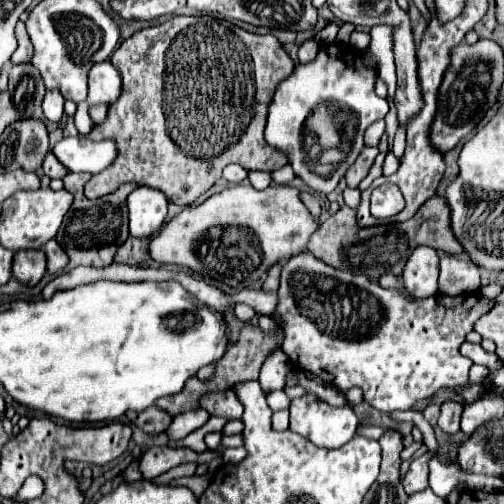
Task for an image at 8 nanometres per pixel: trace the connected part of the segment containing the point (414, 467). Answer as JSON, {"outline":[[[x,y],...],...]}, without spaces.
{"outline":[[[426,452],[420,458],[414,458],[406,476],[404,476],[404,490],[406,494],[416,494],[420,490],[428,488],[428,462],[434,456],[434,452]]]}

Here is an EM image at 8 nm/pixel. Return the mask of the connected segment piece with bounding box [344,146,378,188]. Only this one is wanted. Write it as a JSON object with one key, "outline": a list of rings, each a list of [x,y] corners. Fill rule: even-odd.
{"outline":[[[364,146],[364,150],[360,152],[360,156],[358,156],[358,160],[348,168],[348,172],[346,172],[346,184],[350,186],[350,188],[358,188],[358,184],[362,182],[362,178],[368,174],[368,170],[370,170],[370,166],[372,166],[372,162],[374,162],[374,158],[378,156],[378,148],[368,148],[368,146]]]}

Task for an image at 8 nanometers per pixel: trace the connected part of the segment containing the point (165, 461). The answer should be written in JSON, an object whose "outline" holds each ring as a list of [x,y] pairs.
{"outline":[[[150,446],[138,464],[138,470],[144,480],[152,482],[156,476],[168,472],[174,466],[180,466],[184,462],[198,462],[198,464],[210,464],[210,472],[214,472],[222,460],[216,456],[216,452],[206,450],[202,454],[192,452],[190,448],[168,448],[168,446]]]}

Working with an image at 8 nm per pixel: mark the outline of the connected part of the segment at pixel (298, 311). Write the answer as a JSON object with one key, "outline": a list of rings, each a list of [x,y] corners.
{"outline":[[[308,252],[296,254],[282,264],[276,318],[280,318],[284,330],[282,350],[296,368],[306,368],[320,376],[324,382],[338,386],[346,392],[352,386],[364,390],[364,400],[382,410],[412,410],[418,400],[432,396],[438,388],[446,386],[456,390],[466,402],[474,402],[484,396],[480,384],[468,380],[472,366],[470,358],[460,354],[460,346],[474,322],[490,310],[490,300],[474,294],[466,296],[432,296],[426,300],[404,300],[396,290],[386,290],[378,282],[372,282],[364,274],[352,274],[336,270]]]}

